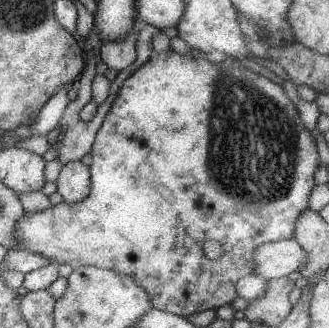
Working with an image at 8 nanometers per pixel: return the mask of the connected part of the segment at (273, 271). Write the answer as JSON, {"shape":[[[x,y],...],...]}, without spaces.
{"shape":[[[295,238],[269,242],[257,249],[257,273],[268,280],[288,277],[306,264],[307,254]]]}

